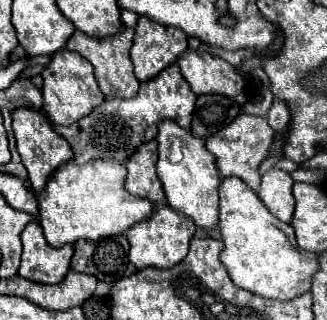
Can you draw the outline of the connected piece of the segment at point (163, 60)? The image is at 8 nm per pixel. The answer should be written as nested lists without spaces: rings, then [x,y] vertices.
[[[140,16],[136,24],[134,46],[130,50],[134,74],[140,82],[154,78],[160,70],[178,60],[188,48],[188,36],[174,26],[162,26],[148,16]]]

